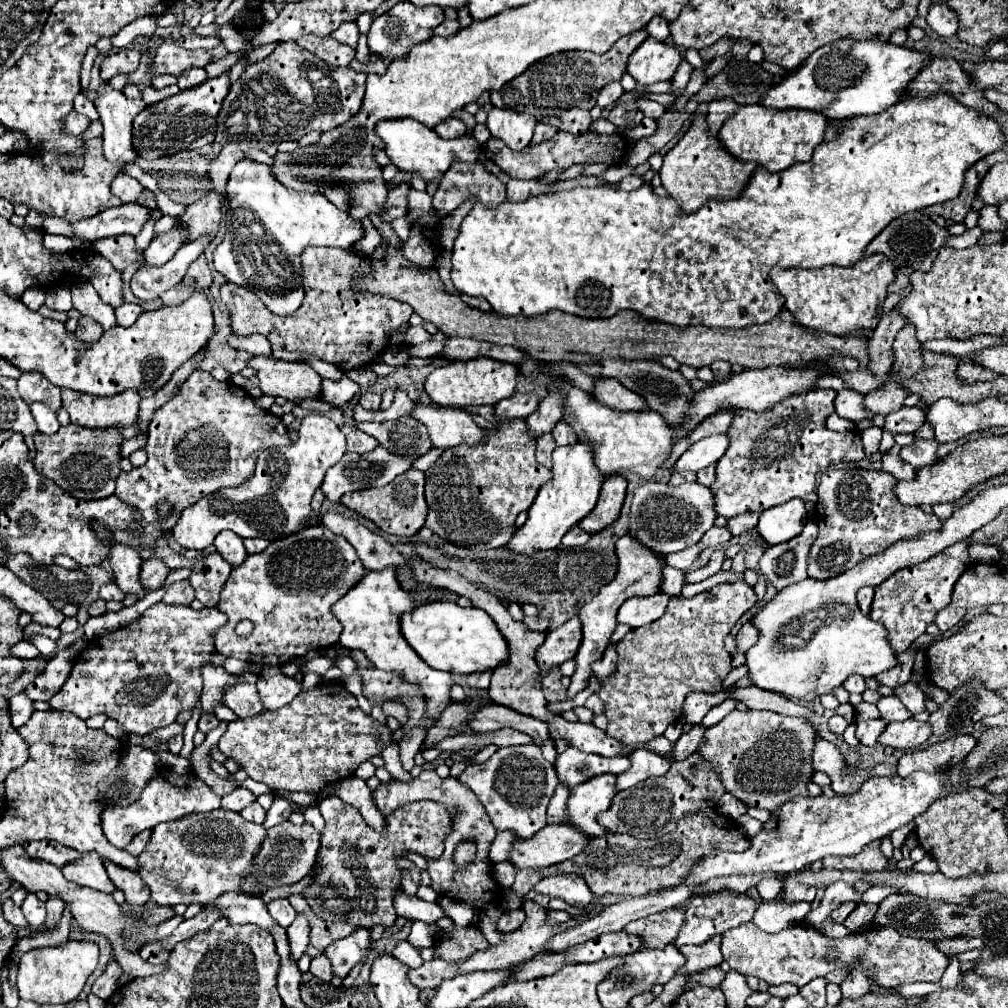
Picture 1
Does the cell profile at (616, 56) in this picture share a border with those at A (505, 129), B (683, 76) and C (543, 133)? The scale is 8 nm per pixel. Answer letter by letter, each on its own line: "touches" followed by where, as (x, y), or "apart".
A: touches (518, 111)
B: apart
C: touches (549, 124)

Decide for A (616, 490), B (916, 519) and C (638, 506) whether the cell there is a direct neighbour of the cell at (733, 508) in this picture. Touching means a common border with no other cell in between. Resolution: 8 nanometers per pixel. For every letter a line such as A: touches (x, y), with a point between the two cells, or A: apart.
A: apart
B: touches (819, 475)
C: touches (711, 490)

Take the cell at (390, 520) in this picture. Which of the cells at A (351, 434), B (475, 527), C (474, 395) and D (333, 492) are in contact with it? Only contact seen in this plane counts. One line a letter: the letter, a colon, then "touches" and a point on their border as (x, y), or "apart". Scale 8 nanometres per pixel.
A: apart
B: touches (425, 499)
C: apart
D: touches (374, 486)

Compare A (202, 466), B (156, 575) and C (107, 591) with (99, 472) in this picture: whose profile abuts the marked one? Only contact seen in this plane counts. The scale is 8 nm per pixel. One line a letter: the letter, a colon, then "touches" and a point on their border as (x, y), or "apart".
A: touches (115, 481)
B: apart
C: apart

